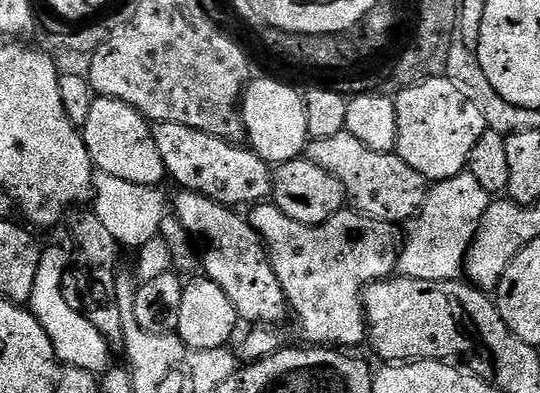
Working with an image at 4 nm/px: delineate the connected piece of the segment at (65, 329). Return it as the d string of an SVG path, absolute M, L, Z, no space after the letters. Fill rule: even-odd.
M51 247L42 250L41 263L38 265L37 278L28 306L34 317L41 323L41 327L45 329L45 333L49 335L58 362L64 366L80 367L91 372L101 371L108 366L109 362L105 357L108 357L109 353L100 339L100 332L89 323L87 317L76 306L74 309L63 295L63 279L67 265L70 266L71 263L68 250L64 249Z

